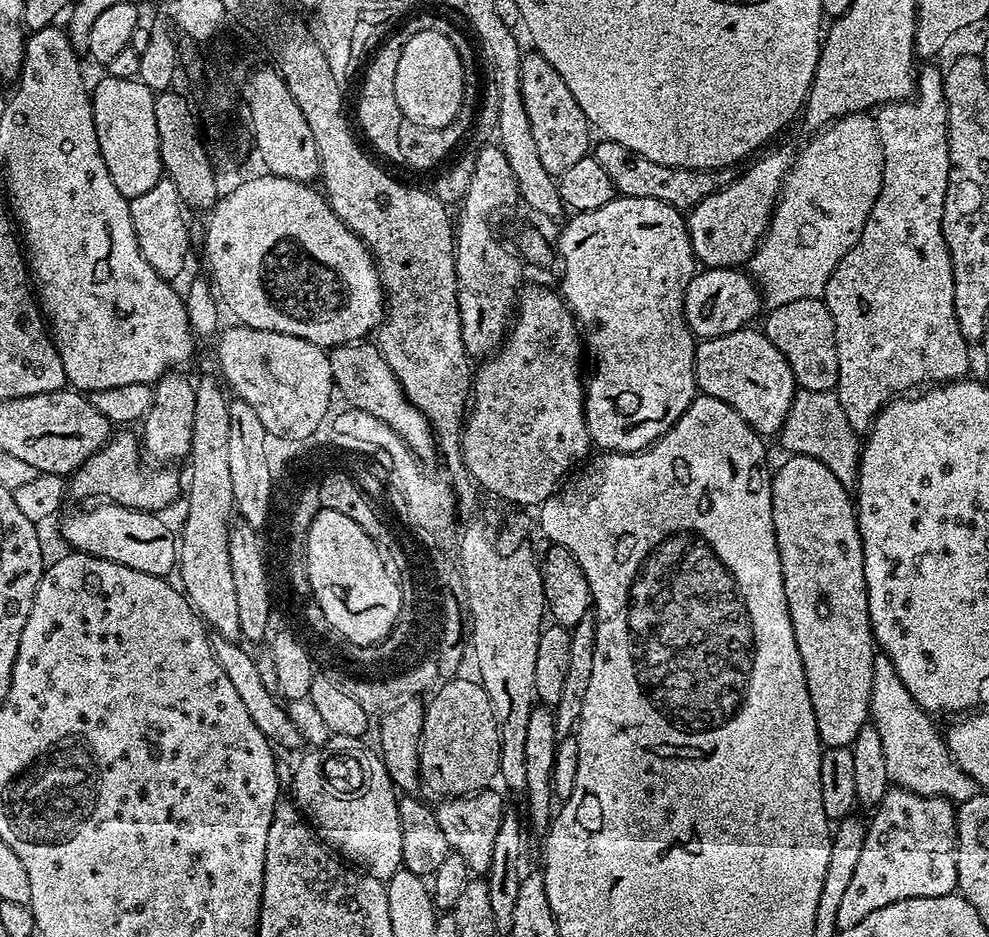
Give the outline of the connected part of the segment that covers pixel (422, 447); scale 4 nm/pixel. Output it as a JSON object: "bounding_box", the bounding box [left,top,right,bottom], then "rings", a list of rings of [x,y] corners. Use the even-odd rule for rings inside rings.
{"bounding_box":[328,343,438,462],"rings":[[[367,343],[340,344],[328,352],[328,361],[332,371],[332,382],[337,393],[345,396],[347,403],[358,410],[366,410],[366,414],[374,414],[380,418],[406,442],[413,456],[421,462],[437,459],[438,437],[432,424],[418,406],[404,396],[398,378],[394,378],[394,370],[386,362],[386,358],[378,350],[368,352]]]}

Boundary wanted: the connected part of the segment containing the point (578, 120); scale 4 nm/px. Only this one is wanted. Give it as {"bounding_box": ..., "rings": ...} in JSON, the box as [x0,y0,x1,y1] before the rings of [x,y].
{"bounding_box":[520,50,590,177],"rings":[[[535,50],[520,57],[520,81],[522,82],[522,100],[526,102],[526,114],[530,117],[530,130],[534,133],[534,142],[538,146],[538,158],[542,166],[551,176],[559,177],[574,162],[589,155],[588,132],[590,125],[586,114],[582,114],[582,106],[574,102],[574,94],[566,82],[562,82],[562,74],[542,58]]]}

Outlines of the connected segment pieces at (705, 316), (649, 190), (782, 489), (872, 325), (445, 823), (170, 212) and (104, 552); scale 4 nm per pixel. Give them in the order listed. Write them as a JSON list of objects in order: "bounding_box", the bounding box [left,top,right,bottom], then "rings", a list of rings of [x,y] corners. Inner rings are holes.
[{"bounding_box":[684,267,762,340],"rings":[[[739,267],[697,271],[684,295],[684,316],[688,319],[688,328],[700,340],[722,338],[722,334],[734,334],[734,330],[749,327],[760,308],[762,293],[759,284]]]},{"bounding_box":[594,139,734,210],"rings":[[[601,139],[600,145],[595,145],[594,155],[598,163],[614,182],[616,191],[621,196],[634,198],[658,198],[670,206],[681,210],[691,210],[696,207],[702,198],[710,198],[712,194],[720,191],[734,179],[733,173],[728,170],[709,170],[707,168],[675,168],[662,166],[658,162],[650,162],[650,158],[642,158],[626,146],[613,140]]]},{"bounding_box":[772,456,878,748],"rings":[[[793,456],[787,457],[788,461],[781,466],[780,469],[775,469],[772,477],[772,513],[774,514],[774,530],[776,531],[776,541],[778,542],[778,558],[782,562],[782,582],[786,590],[786,602],[790,610],[790,622],[794,626],[794,638],[798,642],[798,654],[802,658],[802,670],[806,678],[806,686],[810,694],[810,702],[814,710],[814,718],[816,719],[816,729],[820,735],[820,743],[824,748],[851,748],[854,738],[858,738],[858,730],[866,727],[870,720],[870,713],[872,711],[872,687],[874,686],[874,662],[878,655],[878,645],[872,635],[872,623],[870,622],[870,614],[868,613],[868,591],[866,590],[866,574],[864,573],[864,551],[862,550],[862,538],[860,537],[860,527],[856,521],[856,506],[854,503],[854,496],[849,489],[842,486],[842,482],[838,482],[838,478],[834,478],[834,474],[830,474],[830,470],[826,470],[826,466],[822,466],[822,462],[818,462],[809,456]]]},{"bounding_box":[822,67,970,434],"rings":[[[921,67],[916,78],[914,95],[907,100],[894,100],[891,104],[883,105],[875,113],[874,119],[884,155],[880,193],[870,210],[870,218],[866,218],[862,238],[850,249],[846,258],[842,258],[842,262],[838,262],[830,282],[826,282],[826,290],[822,297],[825,306],[834,318],[836,345],[838,346],[838,382],[834,391],[838,402],[842,402],[842,410],[846,410],[846,418],[850,422],[850,426],[857,434],[867,433],[880,411],[901,394],[911,393],[921,386],[935,386],[946,384],[950,380],[962,380],[969,375],[968,348],[970,348],[970,344],[969,341],[962,338],[962,330],[958,330],[958,318],[954,314],[954,270],[950,262],[950,250],[946,246],[946,238],[942,234],[942,210],[946,202],[948,172],[952,168],[950,150],[948,149],[948,103],[944,97],[944,72],[941,69]]]},{"bounding_box":[434,786,506,874],"rings":[[[489,786],[481,792],[473,792],[471,796],[444,798],[434,808],[438,826],[442,826],[442,834],[446,834],[449,849],[462,854],[468,871],[472,874],[487,873],[494,854],[494,840],[498,838],[498,828],[502,826],[506,807],[505,793],[495,792],[494,789],[495,787]]]},{"bounding_box":[128,178,188,281],"rings":[[[161,178],[158,182],[154,182],[153,189],[146,190],[146,194],[138,194],[138,198],[130,200],[128,205],[130,206],[130,222],[138,238],[138,250],[163,280],[175,281],[175,276],[184,268],[184,255],[188,252],[188,220],[184,217],[186,209],[178,194],[178,186],[174,186],[172,180]]]},{"bounding_box":[60,502,178,578],"rings":[[[107,502],[81,508],[84,508],[81,512],[70,513],[60,524],[60,532],[69,549],[130,566],[130,570],[142,570],[142,574],[165,578],[171,577],[171,572],[173,575],[178,564],[178,536],[175,531],[172,533],[163,515]]]}]

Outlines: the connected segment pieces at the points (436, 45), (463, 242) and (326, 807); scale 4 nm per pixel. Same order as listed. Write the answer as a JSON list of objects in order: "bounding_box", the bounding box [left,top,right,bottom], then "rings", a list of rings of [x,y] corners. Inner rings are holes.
[{"bounding_box":[394,30,463,127],"rings":[[[426,30],[402,46],[402,58],[398,58],[398,70],[394,73],[394,98],[405,121],[424,127],[444,127],[454,122],[462,106],[463,90],[462,62],[448,37]]]},{"bounding_box":[456,146,525,358],"rings":[[[499,146],[475,153],[473,180],[462,201],[456,228],[456,301],[460,307],[462,342],[469,357],[487,358],[504,343],[518,308],[518,297],[525,283],[525,265],[496,233],[496,216],[521,199],[518,182],[506,154]]]},{"bounding_box":[290,735,403,883],"rings":[[[331,735],[328,740],[321,749],[316,748],[306,753],[293,769],[294,782],[290,789],[291,795],[294,794],[293,803],[331,851],[364,870],[368,876],[387,883],[403,867],[400,807],[395,784],[385,768],[383,757],[373,747],[370,749],[364,745],[361,739],[356,740],[348,735]],[[341,758],[351,764],[352,784],[340,784],[341,777],[331,773],[330,761]]]}]

